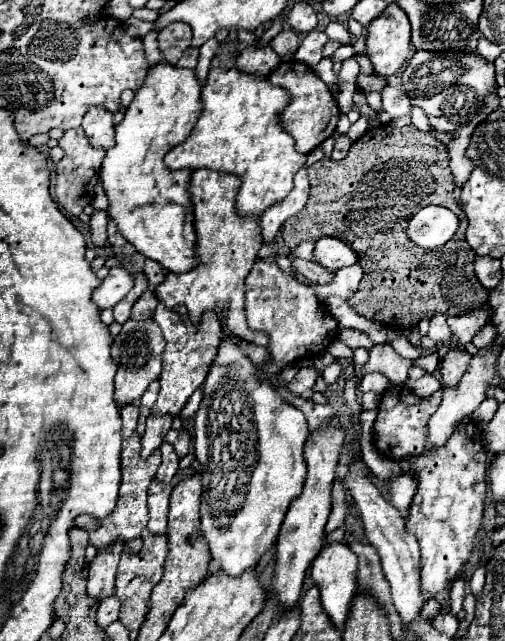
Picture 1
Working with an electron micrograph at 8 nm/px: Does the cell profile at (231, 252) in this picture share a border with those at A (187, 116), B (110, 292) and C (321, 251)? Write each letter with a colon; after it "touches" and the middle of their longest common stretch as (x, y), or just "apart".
A: touches (194, 228)
B: apart
C: apart

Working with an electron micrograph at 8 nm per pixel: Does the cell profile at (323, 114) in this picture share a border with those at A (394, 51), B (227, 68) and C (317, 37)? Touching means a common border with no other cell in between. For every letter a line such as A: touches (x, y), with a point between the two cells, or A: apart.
A: apart
B: touches (283, 112)
C: touches (304, 63)

